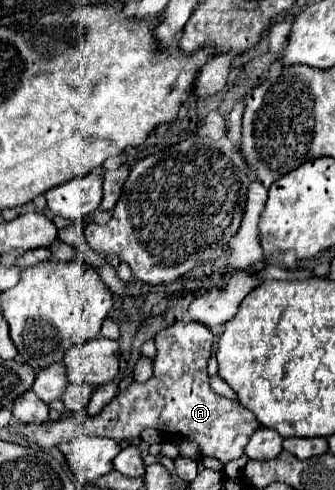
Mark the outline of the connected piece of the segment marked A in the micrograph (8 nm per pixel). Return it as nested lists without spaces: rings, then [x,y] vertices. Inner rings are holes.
[[[177,322],[165,330],[161,330],[155,336],[155,346],[157,346],[157,356],[155,356],[155,374],[143,382],[143,384],[129,384],[123,392],[119,392],[115,396],[117,402],[109,402],[101,416],[85,416],[79,418],[79,414],[71,414],[69,418],[61,418],[59,422],[47,422],[47,424],[27,424],[21,426],[17,424],[17,432],[25,434],[29,440],[37,442],[43,448],[53,448],[59,446],[61,442],[69,442],[81,434],[89,434],[89,436],[105,436],[105,438],[113,438],[117,442],[121,440],[133,440],[139,436],[139,432],[143,428],[155,428],[161,436],[165,438],[187,438],[191,442],[195,442],[201,450],[203,456],[213,456],[221,462],[229,462],[235,460],[239,456],[243,456],[243,448],[249,442],[249,436],[253,436],[253,432],[257,432],[257,428],[261,428],[259,420],[253,416],[253,412],[249,412],[245,406],[239,404],[239,400],[229,400],[223,398],[219,394],[215,394],[209,388],[209,376],[207,376],[207,358],[211,356],[211,346],[213,346],[213,332],[199,324],[199,322]]]

